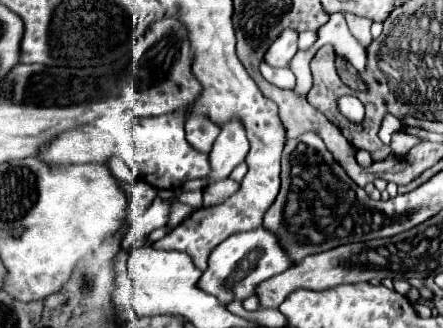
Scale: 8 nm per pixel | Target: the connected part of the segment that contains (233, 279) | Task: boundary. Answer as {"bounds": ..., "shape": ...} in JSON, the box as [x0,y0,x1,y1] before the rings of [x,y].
{"bounds":[199,226,291,306],"shape":[[[263,226],[251,232],[239,232],[223,240],[219,246],[213,248],[207,270],[199,278],[199,288],[207,294],[213,294],[221,306],[227,306],[233,300],[243,302],[251,294],[255,294],[255,288],[279,272],[285,272],[291,266],[291,260],[283,256],[283,250],[279,250],[279,244],[275,244],[275,236],[267,232]]]}

